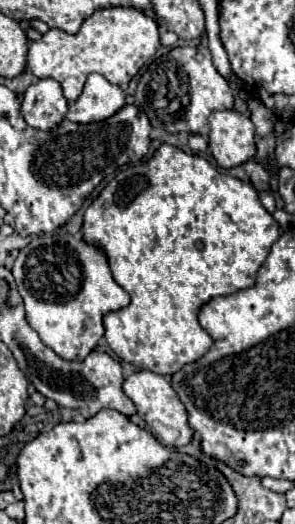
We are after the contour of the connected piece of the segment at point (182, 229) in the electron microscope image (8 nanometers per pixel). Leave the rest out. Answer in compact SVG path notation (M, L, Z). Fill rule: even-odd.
M163 143L155 153L153 157L137 163L137 165L129 165L129 167L123 167L107 185L105 189L99 193L99 197L87 207L85 211L85 217L83 217L83 241L85 243L91 243L95 247L99 247L105 257L107 257L107 263L111 267L111 273L113 277L117 279L117 283L131 295L131 303L119 311L111 311L103 317L103 325L105 325L105 339L109 343L109 347L115 351L115 355L131 365L135 365L137 369L149 369L153 373L159 373L159 375L173 375L175 371L179 371L183 365L187 363L193 363L197 361L201 355L205 355L209 351L209 347L213 345L213 339L205 333L205 329L199 325L197 321L197 313L199 313L199 307L203 303L207 303L209 299L213 297L219 297L219 295L231 295L239 289L247 289L247 287L253 287L255 285L255 277L257 277L257 271L259 267L263 265L263 261L267 259L269 251L271 251L271 245L279 239L279 223L273 219L271 213L265 211L265 207L261 205L259 201L259 195L255 191L255 187L249 183L249 181L241 181L237 177L231 177L231 175L223 175L219 173L215 167L211 167L203 157L195 155L195 153L185 153L169 143Z

